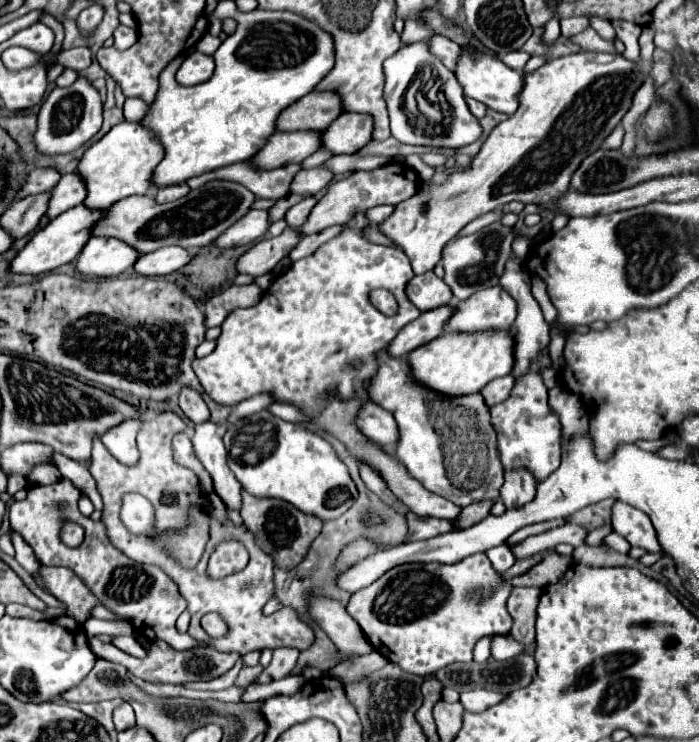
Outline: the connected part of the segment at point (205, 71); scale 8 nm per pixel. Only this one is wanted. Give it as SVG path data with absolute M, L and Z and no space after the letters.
M196 50L190 56L186 56L182 66L178 68L176 82L182 84L182 86L196 86L196 84L202 84L202 82L210 80L212 74L214 74L212 56L206 56L206 54Z

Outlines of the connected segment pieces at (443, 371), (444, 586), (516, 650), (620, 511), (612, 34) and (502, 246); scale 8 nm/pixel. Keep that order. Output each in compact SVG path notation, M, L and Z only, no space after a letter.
M476 332L476 334L442 334L438 338L434 338L432 342L412 350L406 358L408 358L408 368L410 368L410 376L412 380L416 380L416 384L422 384L424 388L430 388L434 392L446 394L446 396L468 396L468 394L476 394L480 392L490 380L500 378L510 374L514 358L512 358L512 332Z
M486 554L468 556L458 564L402 564L400 568L388 570L374 584L352 594L346 610L360 624L362 632L374 646L374 650L388 650L386 656L392 656L396 664L416 676L432 676L438 670L454 662L473 660L476 642L492 635L506 635L512 628L512 618L506 610L506 600L512 592L512 586L492 568Z
M492 636L492 658L494 660L508 660L512 656L518 656L526 648L520 648L518 642L514 642L510 636Z
M616 502L612 508L612 528L624 536L630 546L642 548L650 554L664 554L648 516L624 502Z
M592 16L590 20L592 20L592 28L594 28L604 40L610 40L610 42L616 40L616 30L612 28L612 24L610 24L608 20L600 20L600 18L596 18L596 16Z
M494 222L472 236L464 236L446 244L442 252L446 270L444 282L452 288L458 300L466 300L468 296L472 296L472 292L498 284L500 276L506 270L506 262L512 258L512 240L514 240L514 230L504 226L502 222Z

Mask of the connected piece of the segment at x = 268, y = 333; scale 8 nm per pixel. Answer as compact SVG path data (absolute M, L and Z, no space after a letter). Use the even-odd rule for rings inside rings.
M360 212L346 224L346 230L340 236L322 244L312 256L292 262L288 272L276 276L272 288L264 292L264 298L256 306L236 308L230 312L220 326L222 332L216 340L214 352L204 358L196 358L194 372L206 394L222 406L236 406L238 402L264 392L270 394L276 402L298 406L312 426L338 438L358 462L370 464L382 476L388 490L398 500L402 500L410 512L416 516L452 520L460 514L456 504L428 492L416 478L410 476L410 472L394 454L382 450L356 426L356 418L362 406L372 402L368 396L368 380L372 380L378 370L376 354L398 334L400 328L420 316L420 310L406 296L406 284L414 278L408 256L396 246L380 246L368 242L362 236L364 226L368 226L368 220ZM374 288L386 288L394 294L398 302L398 312L394 316L386 316L374 308L370 302L370 292Z

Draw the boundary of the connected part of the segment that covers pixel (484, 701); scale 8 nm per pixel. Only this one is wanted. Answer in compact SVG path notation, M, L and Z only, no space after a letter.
M476 688L460 694L462 706L474 714L488 710L490 706L498 704L502 698L504 698L504 694L498 694L498 692L492 692L486 688Z

